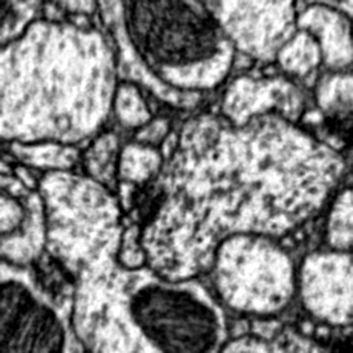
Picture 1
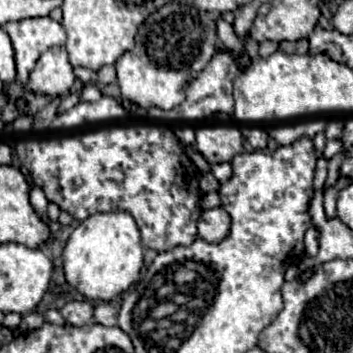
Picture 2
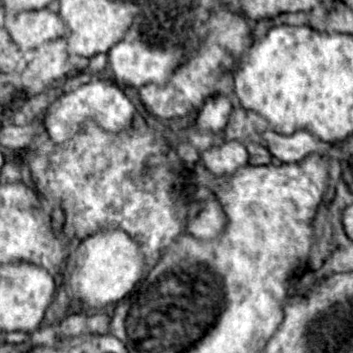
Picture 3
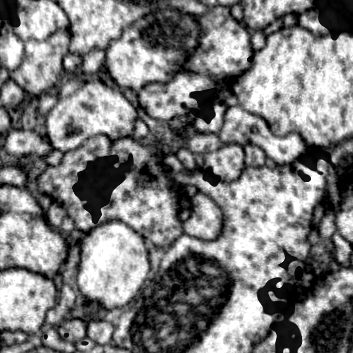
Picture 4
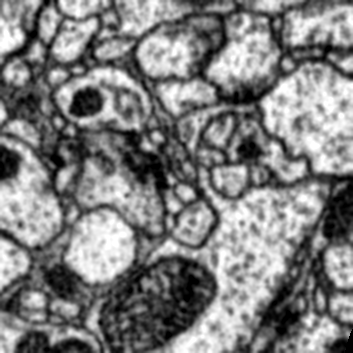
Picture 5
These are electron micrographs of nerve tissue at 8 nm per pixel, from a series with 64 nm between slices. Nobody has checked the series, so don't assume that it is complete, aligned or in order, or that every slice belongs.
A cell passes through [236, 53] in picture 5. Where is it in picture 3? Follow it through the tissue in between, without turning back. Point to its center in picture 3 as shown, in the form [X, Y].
[227, 30]

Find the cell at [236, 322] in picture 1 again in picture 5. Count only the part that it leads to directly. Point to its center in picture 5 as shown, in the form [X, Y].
[70, 310]

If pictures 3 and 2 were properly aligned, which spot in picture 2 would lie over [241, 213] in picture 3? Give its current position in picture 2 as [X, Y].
[242, 212]

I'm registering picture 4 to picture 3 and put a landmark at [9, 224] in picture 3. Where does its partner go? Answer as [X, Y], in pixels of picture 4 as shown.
[1, 228]

